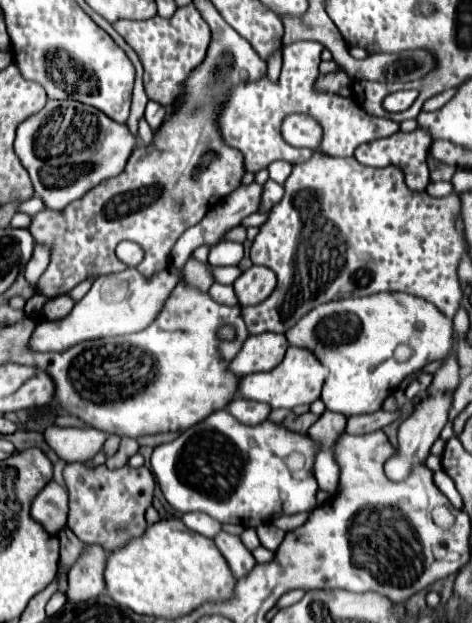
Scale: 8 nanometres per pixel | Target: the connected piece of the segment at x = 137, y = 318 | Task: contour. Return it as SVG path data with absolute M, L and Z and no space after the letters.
M173 266L153 274L151 278L141 276L135 268L127 268L125 272L117 272L117 274L99 276L91 286L91 290L75 304L69 316L61 320L43 320L41 324L37 324L29 346L37 352L63 352L85 340L139 332L155 320L163 302L177 286L179 276L181 276L179 270Z

